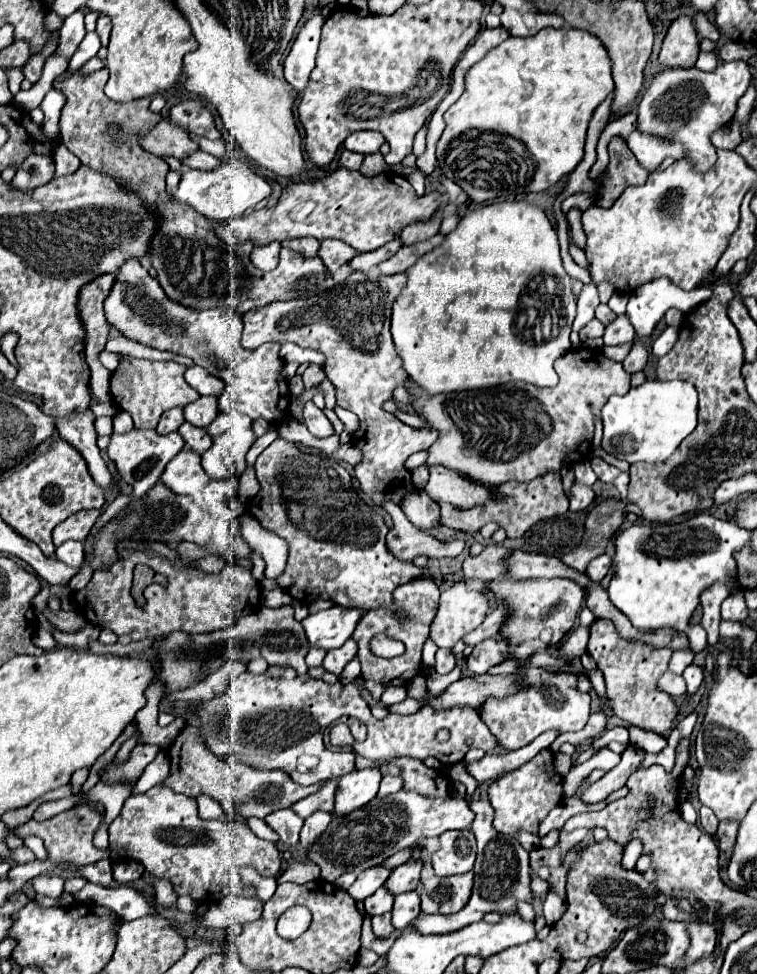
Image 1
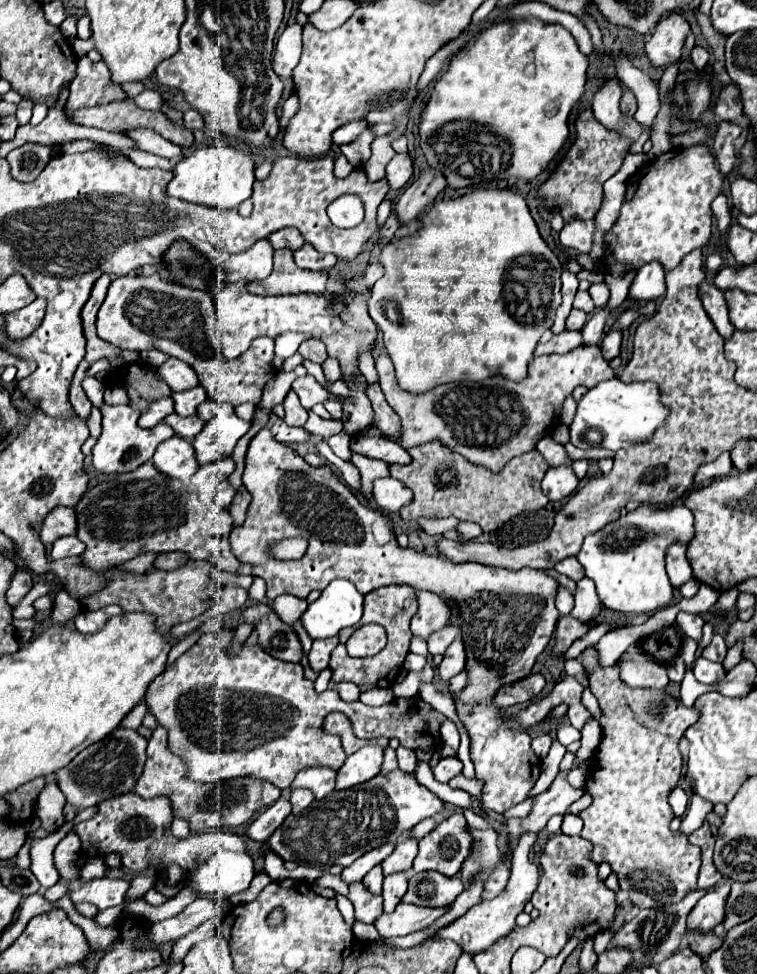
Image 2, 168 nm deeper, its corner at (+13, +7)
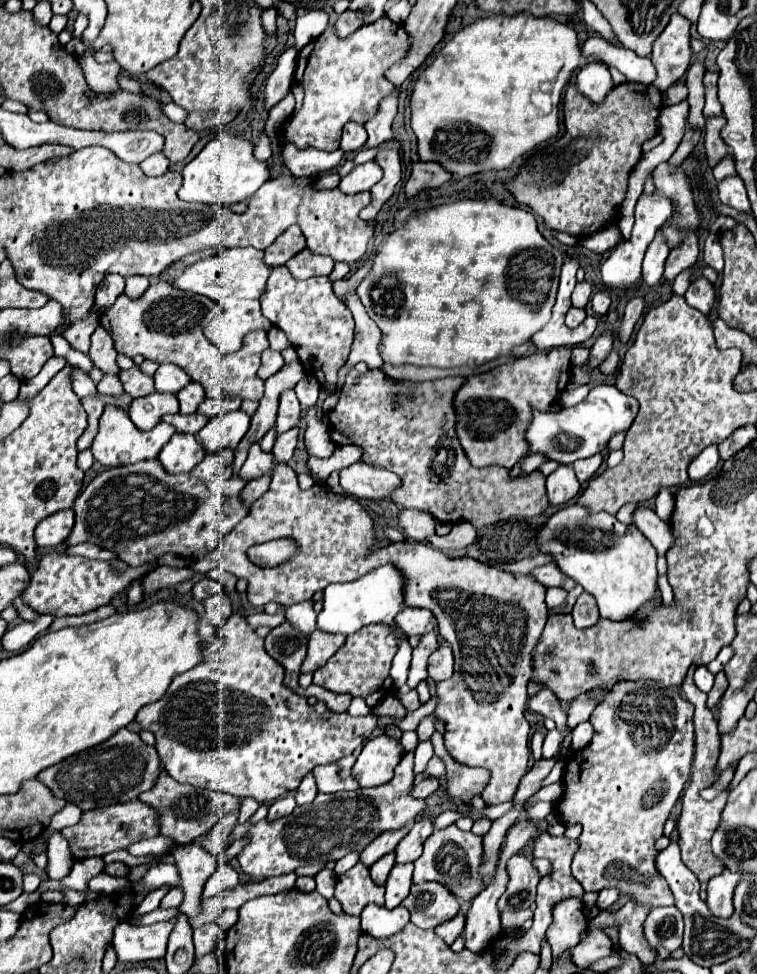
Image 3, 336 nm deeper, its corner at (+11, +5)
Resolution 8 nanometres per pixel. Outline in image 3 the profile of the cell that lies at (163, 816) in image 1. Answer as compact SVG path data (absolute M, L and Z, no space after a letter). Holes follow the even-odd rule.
M138 799L128 803L116 803L116 805L94 809L94 811L84 811L82 819L76 825L62 829L62 835L70 843L72 857L78 861L86 857L102 857L118 849L128 849L132 843L148 839L148 837L156 837L158 833L160 833L158 813L154 811L154 807Z

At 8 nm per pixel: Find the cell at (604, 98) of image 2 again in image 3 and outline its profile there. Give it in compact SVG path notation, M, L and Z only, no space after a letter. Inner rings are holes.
M588 63L576 75L576 85L584 97L592 103L602 103L606 95L612 91L614 83L610 71L604 63Z

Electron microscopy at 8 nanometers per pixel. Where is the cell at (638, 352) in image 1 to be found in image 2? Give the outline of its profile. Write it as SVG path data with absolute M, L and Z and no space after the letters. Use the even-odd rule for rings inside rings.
M608 329L600 341L600 349L606 361L614 359L620 353L620 341L622 341L622 333L618 329Z

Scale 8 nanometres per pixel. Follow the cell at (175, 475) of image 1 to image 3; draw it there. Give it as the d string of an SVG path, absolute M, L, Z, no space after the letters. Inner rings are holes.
M174 433L174 437L162 447L158 459L164 465L168 473L190 473L202 459L206 457L206 451L202 451L202 445L194 435L186 433Z

